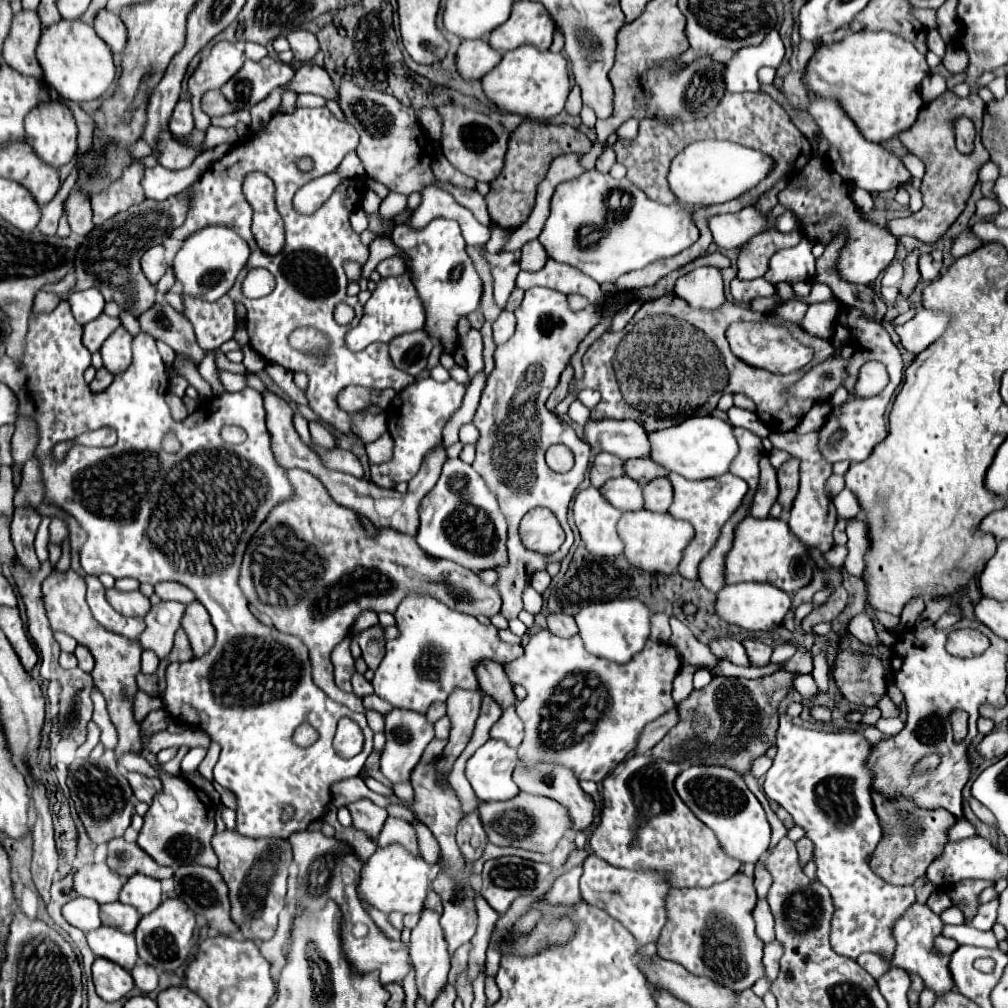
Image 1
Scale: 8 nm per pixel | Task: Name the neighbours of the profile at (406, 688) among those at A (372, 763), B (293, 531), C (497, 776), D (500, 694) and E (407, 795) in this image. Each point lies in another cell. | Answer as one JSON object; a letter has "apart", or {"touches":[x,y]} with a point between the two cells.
{"A":"apart","B":{"touches":[437,600]},"C":"apart","D":{"touches":[479,661]},"E":"apart"}

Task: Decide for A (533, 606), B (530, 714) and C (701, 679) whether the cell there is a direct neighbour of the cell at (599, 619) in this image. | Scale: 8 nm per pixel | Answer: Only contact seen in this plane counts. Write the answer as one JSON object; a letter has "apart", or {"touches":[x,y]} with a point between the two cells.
{"A":"apart","B":{"touches":[608,658]},"C":"apart"}

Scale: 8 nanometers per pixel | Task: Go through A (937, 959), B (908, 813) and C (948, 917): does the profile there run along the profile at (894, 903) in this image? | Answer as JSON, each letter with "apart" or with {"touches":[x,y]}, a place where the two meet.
{"A":{"touches":[893,930]},"B":{"touches":[880,876]},"C":"apart"}

